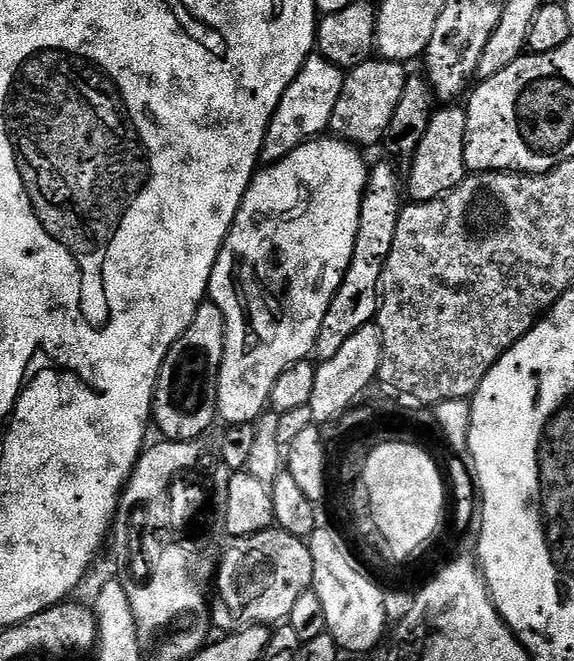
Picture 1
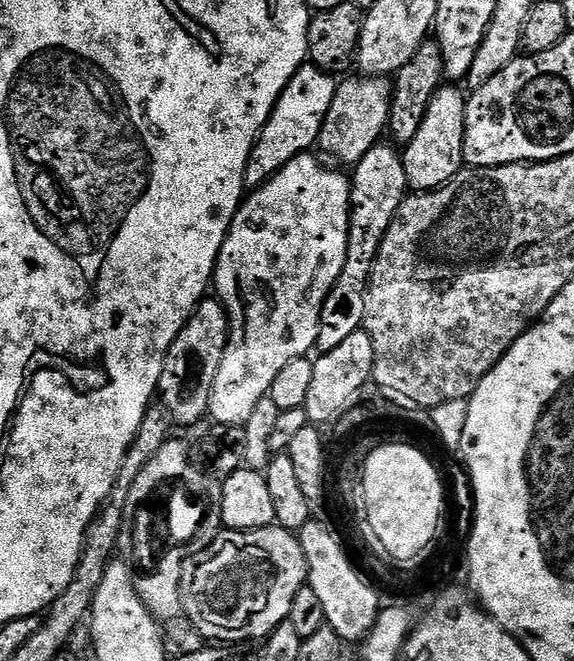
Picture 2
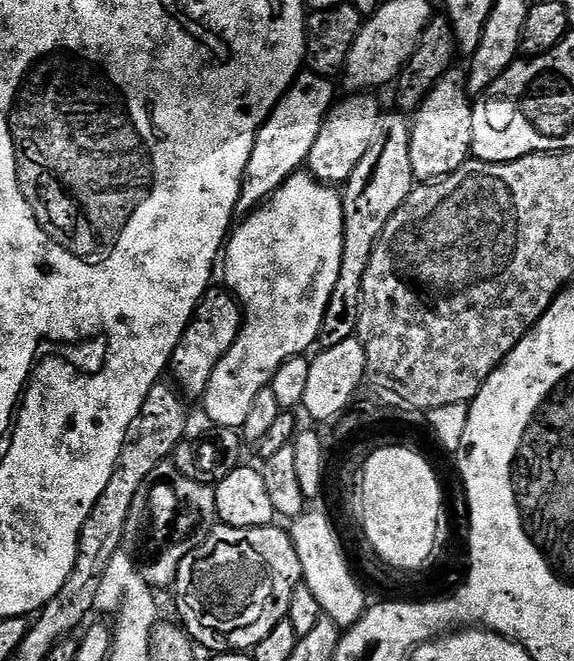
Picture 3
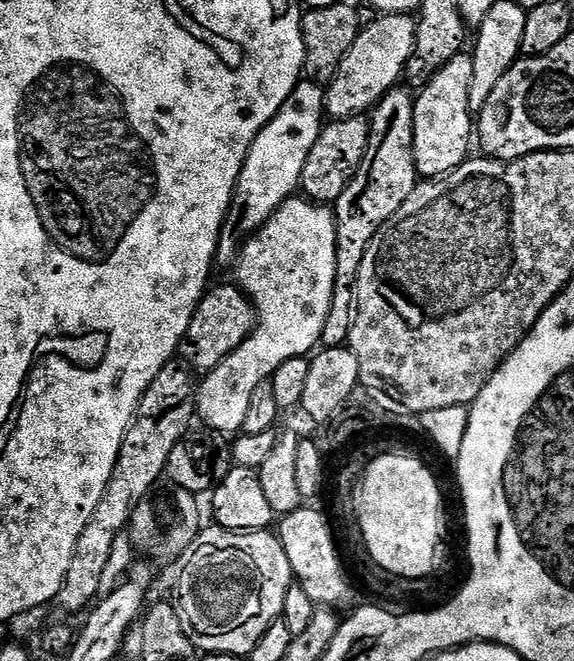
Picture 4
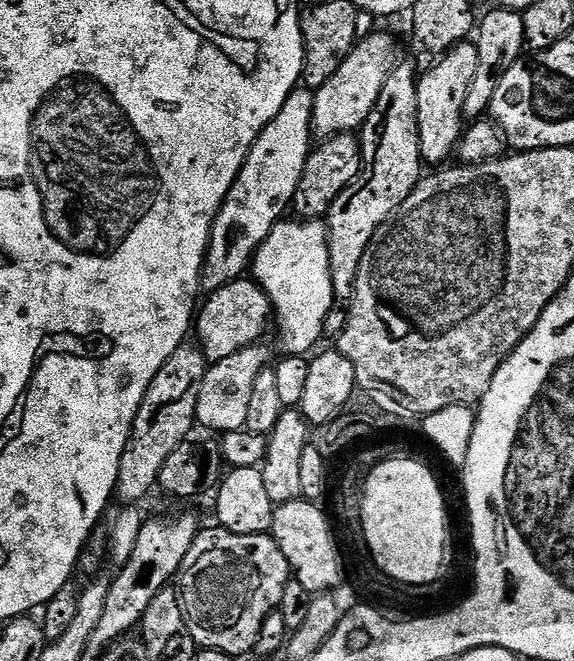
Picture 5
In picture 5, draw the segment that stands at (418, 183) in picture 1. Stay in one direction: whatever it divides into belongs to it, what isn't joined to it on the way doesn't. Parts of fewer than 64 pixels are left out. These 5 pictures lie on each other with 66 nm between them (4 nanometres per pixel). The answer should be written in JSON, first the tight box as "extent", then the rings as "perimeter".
{"extent":[416,42,478,165],"perimeter":[[[465,42],[454,45],[435,66],[427,69],[419,77],[416,85],[416,97],[418,98],[418,142],[420,143],[420,158],[425,165],[440,163],[440,165],[443,165],[445,162],[448,162],[443,162],[443,160],[448,160],[451,156],[453,159],[466,127],[464,107],[466,106],[466,94],[470,94],[470,86],[474,82],[474,74],[478,74],[478,50],[475,43]]]}

